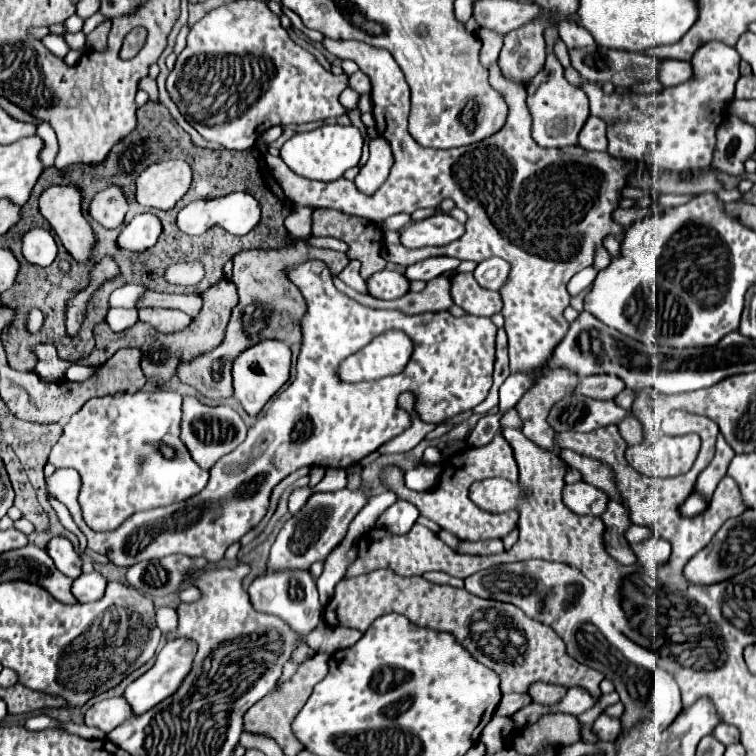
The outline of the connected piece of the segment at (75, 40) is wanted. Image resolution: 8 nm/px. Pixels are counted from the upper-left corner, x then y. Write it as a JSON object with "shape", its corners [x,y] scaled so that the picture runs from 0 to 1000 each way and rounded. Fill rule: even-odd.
{"shape":[[[85,42],[82,50],[85,50],[85,56],[93,61],[93,66],[106,66],[106,69],[114,66],[114,48],[111,48],[108,42],[101,42],[101,45]]]}

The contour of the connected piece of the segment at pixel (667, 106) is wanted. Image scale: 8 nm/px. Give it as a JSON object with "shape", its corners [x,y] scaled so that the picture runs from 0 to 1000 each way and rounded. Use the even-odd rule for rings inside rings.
{"shape":[[[937,56],[923,69],[915,74],[915,87],[918,87],[918,103],[913,108],[878,116],[873,124],[817,124],[812,122],[810,127],[802,127],[791,111],[775,111],[770,119],[780,130],[780,151],[794,153],[804,164],[804,201],[812,209],[825,209],[825,212],[849,212],[881,225],[902,228],[902,225],[915,225],[915,222],[929,222],[939,220],[944,209],[944,196],[947,196],[947,169],[958,156],[958,140],[971,130],[971,111],[979,103],[979,74],[974,63],[955,58],[955,56]]]}

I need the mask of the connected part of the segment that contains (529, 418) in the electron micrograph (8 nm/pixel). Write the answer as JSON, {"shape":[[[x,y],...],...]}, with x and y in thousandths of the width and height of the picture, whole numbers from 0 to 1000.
{"shape":[[[738,489],[738,500],[706,500],[706,511],[680,537],[690,556],[690,571],[696,579],[738,598],[735,571],[728,566],[722,550],[725,540],[751,521],[759,521],[767,508],[767,497],[754,489]]]}

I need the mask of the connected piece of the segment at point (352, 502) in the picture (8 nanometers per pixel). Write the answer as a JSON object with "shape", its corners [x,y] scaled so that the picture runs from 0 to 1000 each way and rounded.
{"shape":[[[455,646],[444,651],[418,651],[407,659],[402,672],[389,680],[365,709],[365,717],[357,728],[354,741],[354,757],[370,757],[370,754],[407,754],[415,743],[429,743],[437,728],[450,720],[450,714],[458,709],[460,693],[468,688],[468,683],[476,677],[476,672],[484,667],[484,651],[474,646],[471,651]]]}

